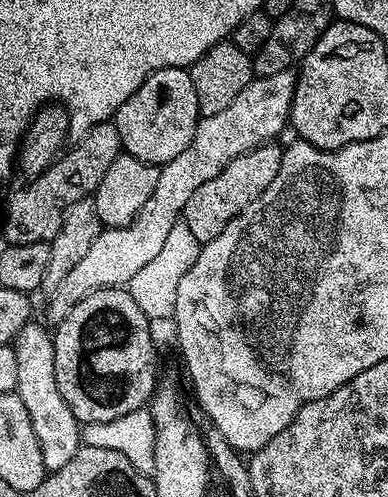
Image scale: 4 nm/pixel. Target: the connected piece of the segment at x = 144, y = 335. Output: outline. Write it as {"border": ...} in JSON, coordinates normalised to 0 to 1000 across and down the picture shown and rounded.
{"border":[[[312,577],[263,579],[209,600],[209,608],[198,608],[139,662],[147,785],[157,785],[157,801],[178,809],[178,825],[188,825],[206,855],[291,849],[291,841],[312,841],[371,819],[399,795],[399,684],[389,678],[389,660],[392,646],[381,644],[363,616],[343,608],[325,577]]]}

